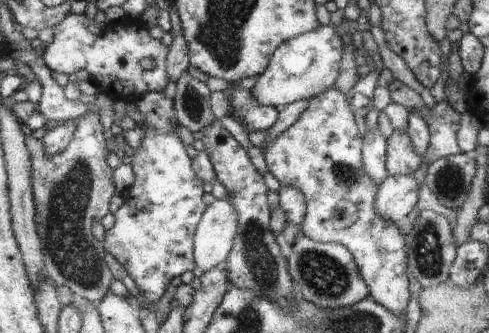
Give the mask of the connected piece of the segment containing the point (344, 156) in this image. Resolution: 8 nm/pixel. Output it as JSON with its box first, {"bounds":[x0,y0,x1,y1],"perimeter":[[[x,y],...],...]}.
{"bounds":[262,87,409,316],"perimeter":[[[332,87],[327,92],[312,98],[303,116],[273,142],[262,147],[267,169],[280,184],[295,186],[306,196],[308,204],[301,233],[320,243],[346,246],[354,254],[365,282],[370,287],[369,298],[389,310],[395,316],[405,316],[405,306],[409,300],[407,274],[405,274],[405,248],[399,230],[375,214],[375,194],[377,184],[367,174],[363,164],[364,138],[359,136],[359,126],[351,112],[351,102],[342,90]]]}

